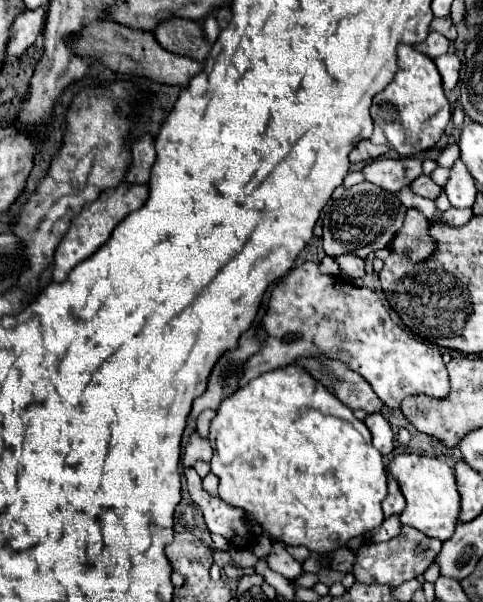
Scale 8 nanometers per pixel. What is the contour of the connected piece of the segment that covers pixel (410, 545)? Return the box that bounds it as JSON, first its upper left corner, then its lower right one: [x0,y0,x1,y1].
[352,526,442,586]

